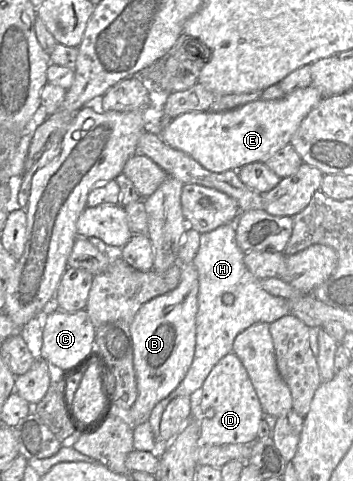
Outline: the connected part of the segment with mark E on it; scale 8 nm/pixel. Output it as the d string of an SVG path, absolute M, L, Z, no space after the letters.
M313 85L297 89L277 100L256 100L238 108L219 112L191 111L171 119L159 131L161 139L172 148L183 151L212 172L239 170L242 166L265 162L266 159L291 142L303 119L323 99L322 94Z

